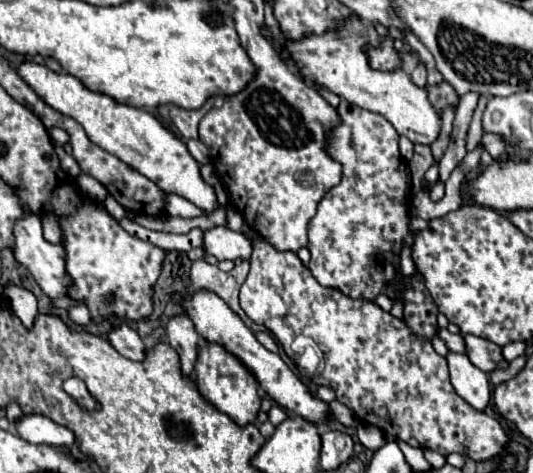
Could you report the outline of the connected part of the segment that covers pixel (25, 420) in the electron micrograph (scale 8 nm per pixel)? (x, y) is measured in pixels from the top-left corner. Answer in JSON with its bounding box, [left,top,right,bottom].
[17,416,75,448]

